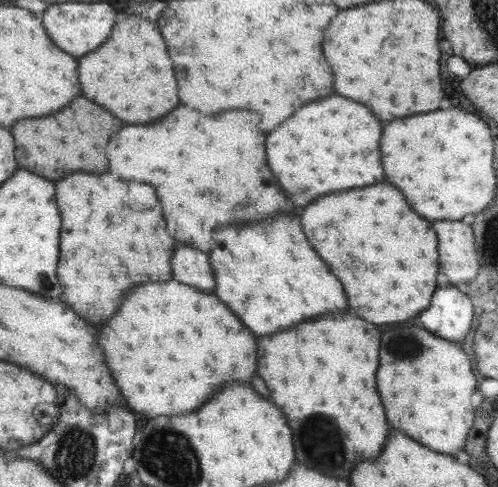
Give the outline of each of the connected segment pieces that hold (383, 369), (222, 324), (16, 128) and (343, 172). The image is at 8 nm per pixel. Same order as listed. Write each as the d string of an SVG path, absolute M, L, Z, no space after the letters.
M409 326L407 332L391 336L391 350L387 350L387 332L381 334L377 394L391 428L401 430L401 434L421 442L421 446L433 452L453 456L469 444L465 436L473 426L473 406L469 404L473 392L475 376L471 372L471 362L457 346L421 328Z
M167 280L167 282L145 282L139 284L129 290L129 294L125 300L121 302L121 306L117 308L117 312L113 314L113 318L109 318L105 324L99 326L99 342L97 347L101 348L103 359L109 364L109 372L111 378L117 380L117 388L121 392L121 396L127 396L125 402L133 412L141 412L143 418L155 418L155 416L177 416L177 414L191 414L193 410L197 410L197 406L201 406L201 402L205 402L215 390L219 390L219 386L223 386L225 382L249 382L255 368L257 368L257 346L255 346L255 338L251 336L249 330L245 330L241 326L241 322L233 318L233 314L221 304L217 298L209 293L203 293L197 289L183 286L175 280Z
M83 96L73 98L65 108L55 114L43 118L25 118L11 126L13 138L17 138L17 164L19 168L33 170L33 174L41 174L41 178L57 180L65 174L81 170L87 174L102 174L107 172L105 144L107 138L121 128L123 124Z
M327 96L293 112L281 128L265 140L265 156L271 174L295 206L349 188L369 186L383 180L379 162L379 120L361 104L341 96Z

